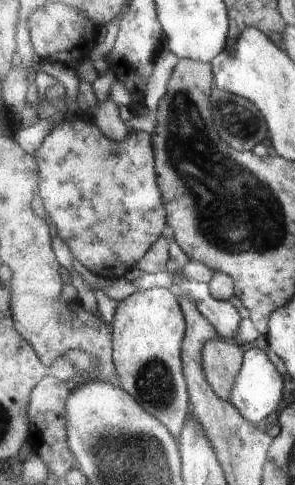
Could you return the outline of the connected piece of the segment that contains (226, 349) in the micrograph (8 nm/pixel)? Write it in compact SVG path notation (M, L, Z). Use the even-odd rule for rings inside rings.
M212 340L205 346L205 372L215 392L223 400L231 401L233 388L239 380L246 352L231 340Z

